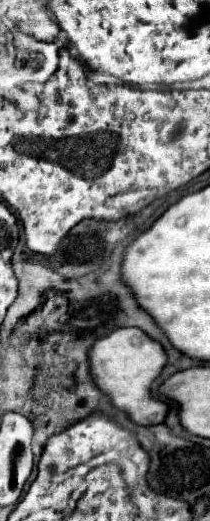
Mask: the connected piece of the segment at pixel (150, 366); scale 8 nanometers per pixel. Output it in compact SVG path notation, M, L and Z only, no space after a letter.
M137 328L113 330L113 334L93 344L89 360L91 360L91 374L97 386L105 390L111 396L111 402L117 408L125 410L133 422L149 426L149 424L161 424L165 420L169 406L151 396L151 384L167 364L167 354L157 340L149 338L143 330Z

